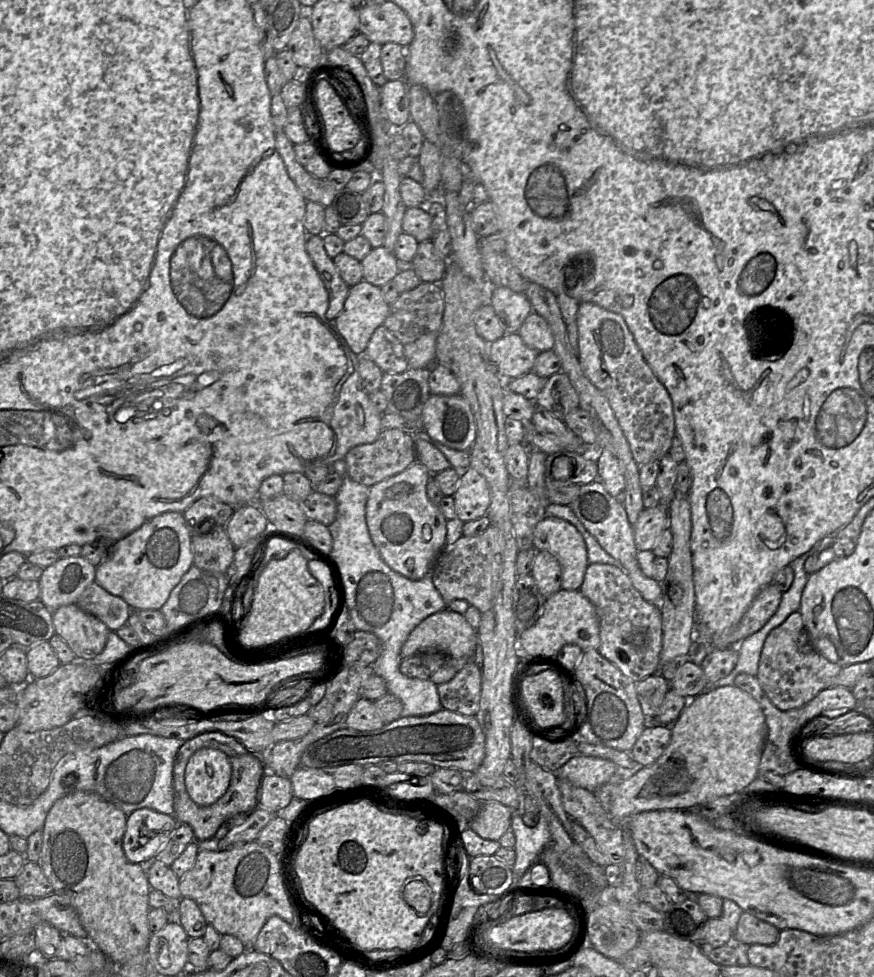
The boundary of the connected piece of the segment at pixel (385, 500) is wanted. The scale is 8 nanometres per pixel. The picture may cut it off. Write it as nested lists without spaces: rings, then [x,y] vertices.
[[[416,460],[403,472],[371,486],[366,503],[367,526],[381,558],[392,570],[410,580],[420,580],[430,574],[434,561],[446,545],[447,519],[427,496],[429,478],[428,469]]]

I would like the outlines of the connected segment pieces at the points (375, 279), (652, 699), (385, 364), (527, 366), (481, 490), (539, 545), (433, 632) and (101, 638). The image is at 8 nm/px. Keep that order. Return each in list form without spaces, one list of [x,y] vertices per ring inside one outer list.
[[[384,246],[372,248],[361,260],[361,265],[363,279],[378,287],[392,281],[402,268],[394,253]]]
[[[655,673],[636,682],[635,686],[643,714],[647,720],[653,718],[669,690],[669,681]]]
[[[384,325],[375,329],[364,354],[359,356],[372,360],[384,373],[402,373],[409,368],[404,345]]]
[[[506,333],[489,344],[489,357],[504,380],[532,371],[538,352],[528,347],[516,333]]]
[[[474,468],[460,471],[460,482],[453,498],[456,516],[463,522],[485,516],[491,503],[489,485]]]
[[[545,516],[534,529],[533,545],[537,551],[547,551],[560,562],[562,589],[580,589],[589,565],[588,552],[581,533],[573,524]]]
[[[450,609],[432,614],[417,625],[409,634],[401,649],[401,659],[416,653],[439,652],[455,659],[473,659],[477,646],[477,630],[465,619],[465,616]]]
[[[76,604],[52,611],[55,634],[70,647],[79,661],[92,661],[105,648],[110,629]]]

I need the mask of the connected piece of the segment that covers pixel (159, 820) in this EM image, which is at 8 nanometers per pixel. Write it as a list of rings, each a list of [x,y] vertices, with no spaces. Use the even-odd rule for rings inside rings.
[[[141,808],[127,816],[122,847],[132,863],[142,863],[155,858],[168,841],[178,822],[173,815]]]

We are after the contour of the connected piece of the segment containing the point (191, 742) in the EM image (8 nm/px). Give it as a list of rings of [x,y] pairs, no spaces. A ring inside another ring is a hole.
[[[207,732],[189,739],[178,750],[173,766],[173,781],[183,783],[186,765],[191,756],[202,748],[213,748],[224,752],[229,758],[248,752],[237,739],[221,732]]]

